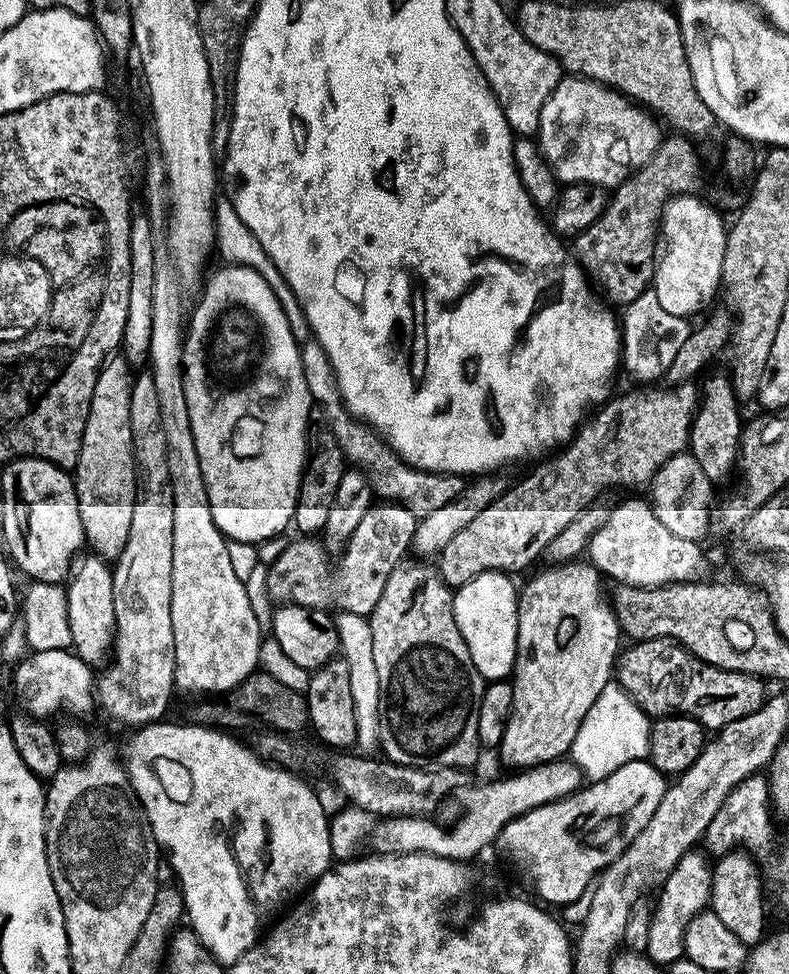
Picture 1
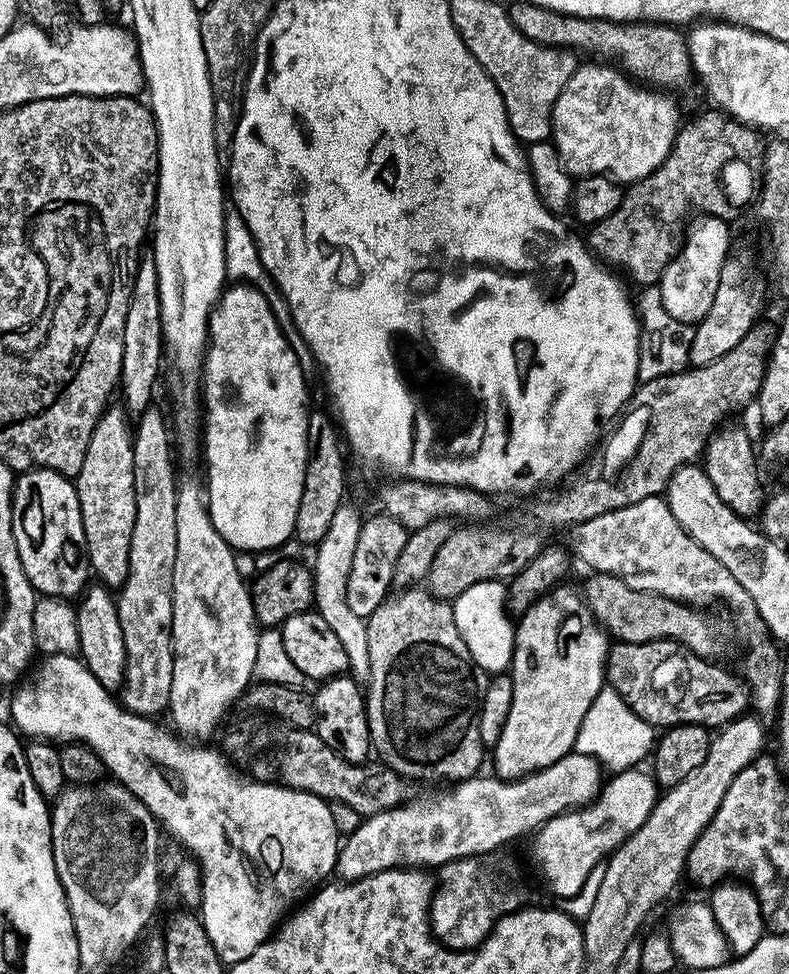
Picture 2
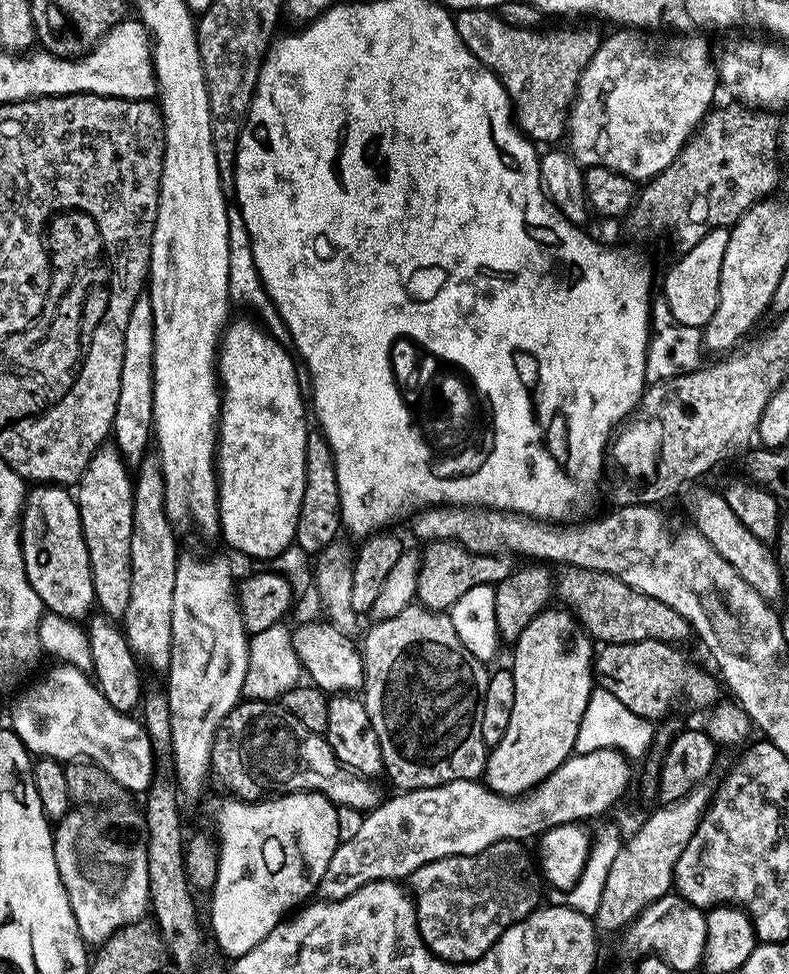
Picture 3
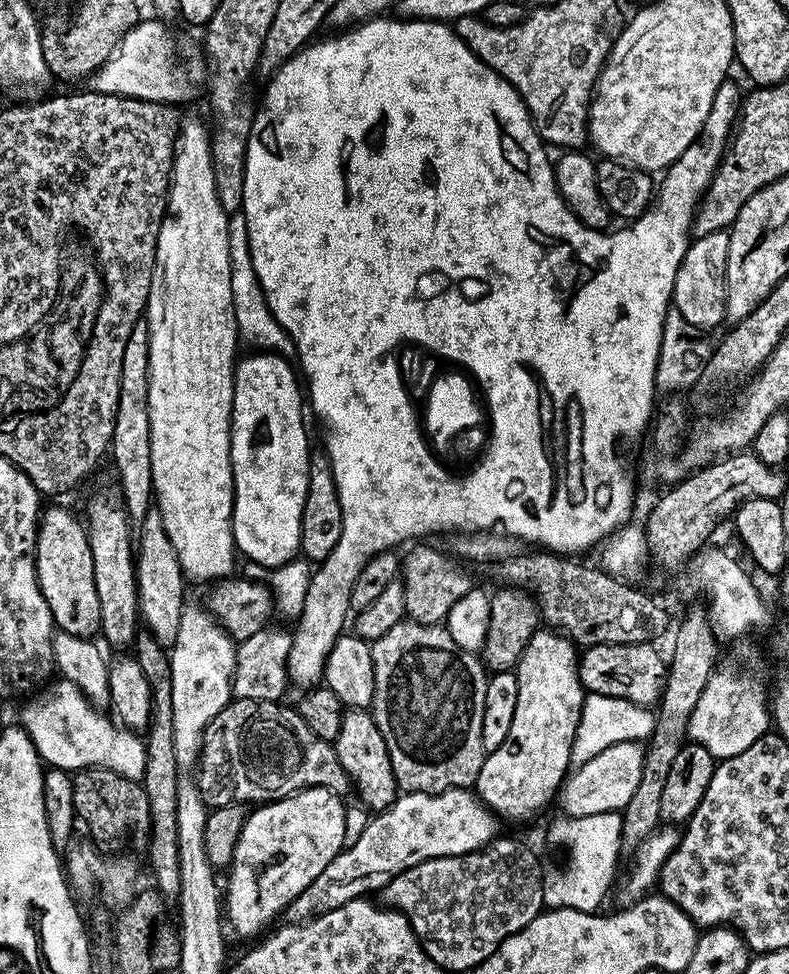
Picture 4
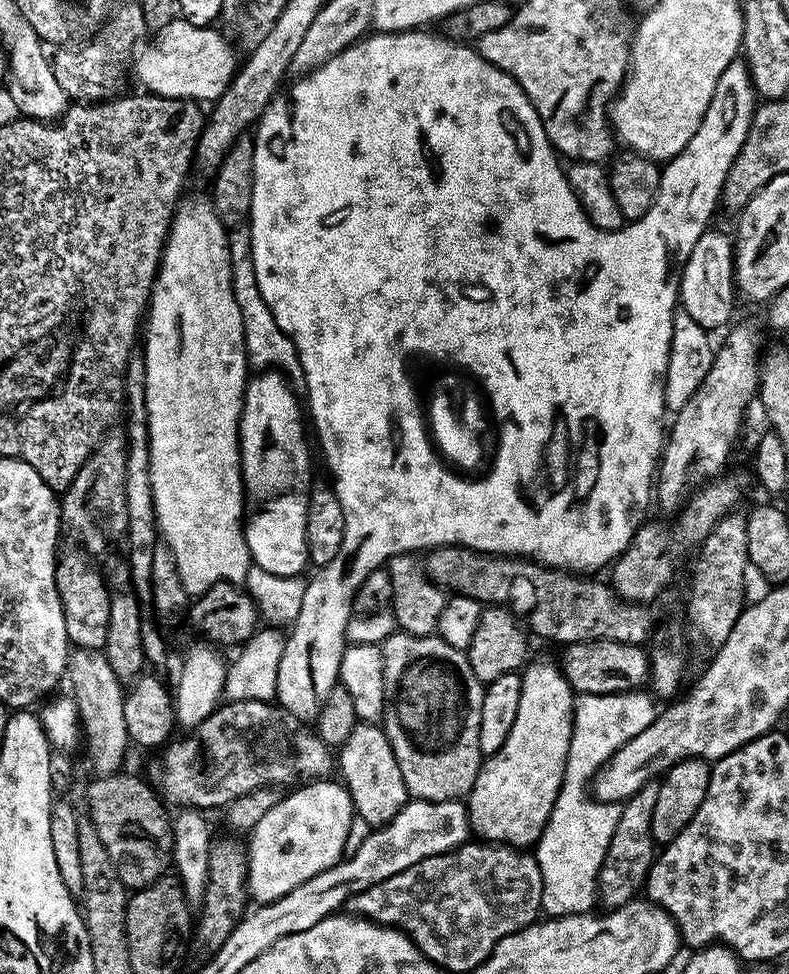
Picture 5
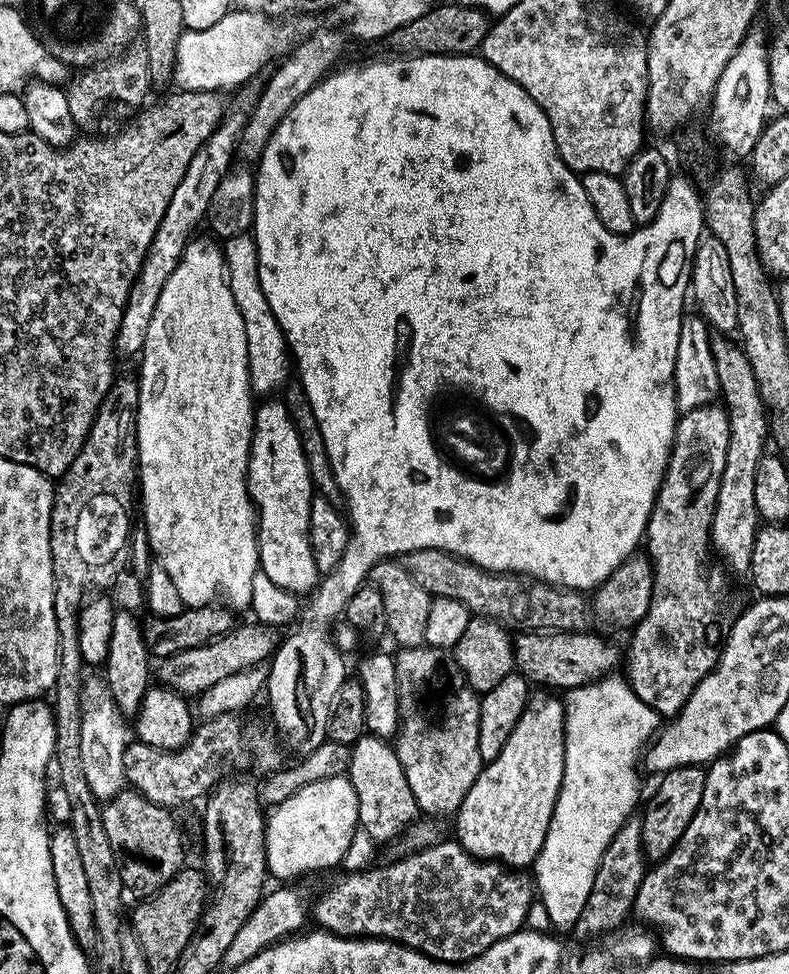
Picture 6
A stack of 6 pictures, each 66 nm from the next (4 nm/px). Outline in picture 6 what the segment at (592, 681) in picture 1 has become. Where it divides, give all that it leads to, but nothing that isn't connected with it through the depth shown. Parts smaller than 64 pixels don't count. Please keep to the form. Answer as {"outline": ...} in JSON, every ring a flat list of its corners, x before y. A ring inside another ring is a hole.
{"outline":[[548,690,529,695,518,726,506,738,506,746,502,746,498,758,481,767,460,811,455,813,455,839,472,857,499,861,513,870,528,870,535,865,564,773,565,701,556,696]]}

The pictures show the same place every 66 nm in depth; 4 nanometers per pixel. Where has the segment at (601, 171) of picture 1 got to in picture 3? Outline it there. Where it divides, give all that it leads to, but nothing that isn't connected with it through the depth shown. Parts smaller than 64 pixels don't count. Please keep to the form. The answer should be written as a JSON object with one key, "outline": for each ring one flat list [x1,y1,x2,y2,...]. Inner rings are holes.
{"outline":[[612,30,609,36,605,35,601,39,600,45,596,48,596,53,588,59,588,65,583,74,580,75,580,81,576,84,576,96,572,100,572,109,568,112,568,127,566,129,566,138,570,140,568,145,572,156,579,161,581,167,592,167,594,165,606,166,615,172,626,174,628,177,644,182,652,179,656,174,664,172,678,153,685,147,689,138,695,135,699,129,701,120,708,115,713,107,712,99,716,96,718,89,718,68,708,57,708,40,704,34,680,34,677,40,672,40,668,44,668,56,659,56,650,45,644,41,645,33,640,30]]}

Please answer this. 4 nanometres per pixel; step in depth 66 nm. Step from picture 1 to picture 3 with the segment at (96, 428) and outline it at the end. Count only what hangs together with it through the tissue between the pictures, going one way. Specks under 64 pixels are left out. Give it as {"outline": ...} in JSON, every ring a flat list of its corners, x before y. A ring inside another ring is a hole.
{"outline":[[102,446,90,458,90,466,74,488,80,511,82,534,90,554,90,574,99,611,105,616,122,618,130,606,130,538,134,526,132,490,134,476,115,446]]}

